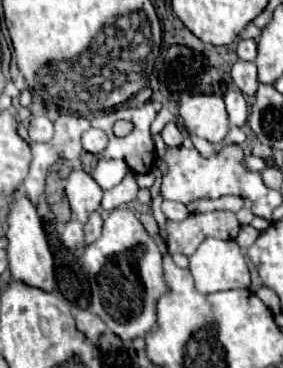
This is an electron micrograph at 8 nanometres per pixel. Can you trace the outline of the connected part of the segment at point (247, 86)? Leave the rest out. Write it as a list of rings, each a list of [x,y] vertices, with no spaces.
[[[237,61],[233,65],[233,81],[237,83],[237,87],[245,93],[245,95],[255,95],[257,87],[259,87],[259,79],[257,79],[257,67],[255,63],[247,63],[247,61]]]

